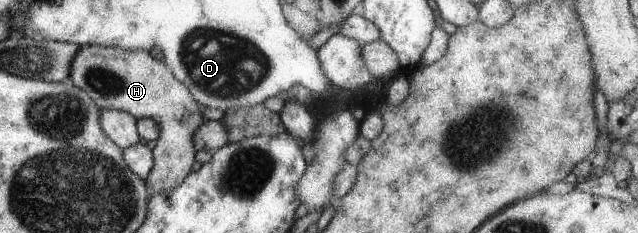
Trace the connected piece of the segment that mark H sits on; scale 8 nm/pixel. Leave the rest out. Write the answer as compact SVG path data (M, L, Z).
M80 47L71 62L68 81L85 90L99 109L118 109L132 114L134 118L153 118L159 124L159 137L153 148L154 166L144 182L150 196L166 193L176 188L191 173L197 150L193 145L195 130L205 121L203 106L190 94L189 88L180 82L164 62L154 59L146 51L127 51L116 47Z

